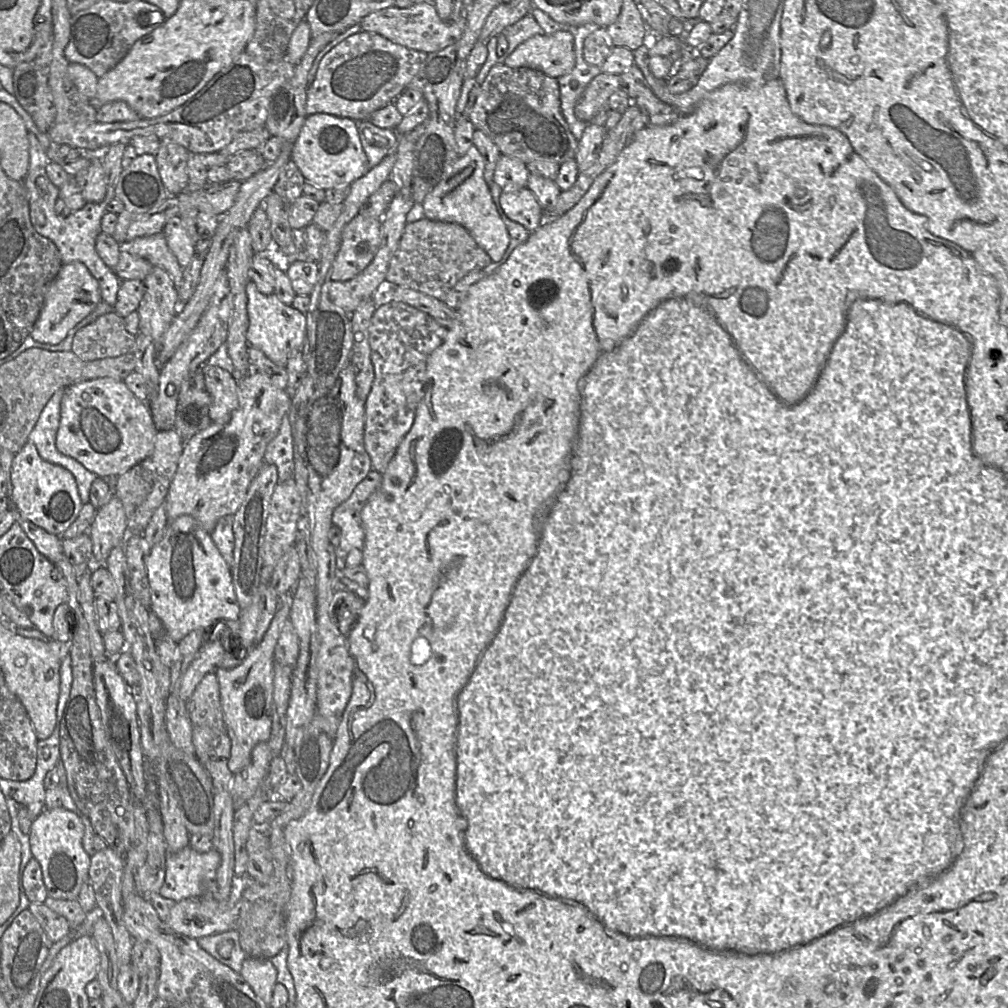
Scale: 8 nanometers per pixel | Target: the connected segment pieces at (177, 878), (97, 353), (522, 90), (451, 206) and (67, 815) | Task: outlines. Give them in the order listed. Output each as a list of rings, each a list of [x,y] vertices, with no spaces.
[[[190,846],[175,853],[166,853],[165,879],[159,894],[175,902],[201,897],[203,883],[215,881],[220,854],[211,849],[200,853]]]
[[[112,311],[79,329],[71,351],[84,361],[93,361],[132,352],[134,344],[135,335],[126,330],[124,318]]]
[[[497,63],[479,86],[479,94],[468,115],[475,129],[482,131],[498,147],[501,155],[528,164],[533,161],[550,161],[559,165],[575,158],[578,142],[561,111],[558,79],[529,67],[513,68]]]
[[[472,145],[467,153],[455,162],[447,178],[425,197],[421,206],[426,219],[463,226],[492,261],[497,262],[504,256],[510,236],[485,182],[484,168],[484,158]]]
[[[62,807],[45,808],[33,821],[29,831],[33,858],[41,865],[47,896],[77,900],[83,883],[89,878],[91,857],[82,846],[84,827],[78,816]]]

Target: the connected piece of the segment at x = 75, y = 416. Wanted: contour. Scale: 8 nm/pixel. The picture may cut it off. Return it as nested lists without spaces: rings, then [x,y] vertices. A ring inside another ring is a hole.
[[[110,377],[85,380],[64,388],[56,448],[80,462],[99,478],[118,476],[147,458],[153,451],[156,430],[147,401],[137,398],[123,380]]]

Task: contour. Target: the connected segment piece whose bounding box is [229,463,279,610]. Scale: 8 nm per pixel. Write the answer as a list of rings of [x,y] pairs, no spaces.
[[[263,463],[251,481],[241,506],[233,515],[235,545],[233,560],[229,568],[237,601],[241,610],[250,606],[252,598],[257,592],[259,577],[264,561],[264,540],[270,501],[274,489],[278,484],[279,478],[277,467],[274,464]]]

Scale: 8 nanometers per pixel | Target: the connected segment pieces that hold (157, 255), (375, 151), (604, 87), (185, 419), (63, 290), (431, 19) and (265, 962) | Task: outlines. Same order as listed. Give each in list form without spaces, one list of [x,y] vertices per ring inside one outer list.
[[[162,232],[136,238],[123,249],[127,249],[133,256],[147,260],[155,267],[162,268],[170,275],[177,289],[181,286],[183,268],[170,251]]]
[[[368,120],[356,121],[362,148],[370,168],[377,166],[398,145],[399,133],[395,129],[380,128]]]
[[[600,73],[585,87],[575,105],[575,116],[581,121],[590,123],[618,89],[620,89],[618,74]]]
[[[209,359],[203,365],[197,368],[196,372],[187,373],[182,380],[182,385],[179,387],[177,417],[174,427],[184,441],[187,441],[198,432],[208,428],[215,423],[210,417],[210,406],[212,398],[205,386],[205,377],[203,366],[209,363]]]
[[[76,261],[63,265],[46,293],[30,336],[35,341],[45,344],[60,343],[76,324],[96,308],[101,300],[97,280],[85,264]]]
[[[421,3],[408,8],[388,7],[372,12],[364,17],[359,25],[362,31],[375,32],[393,43],[429,54],[457,42],[463,35],[466,20],[463,16],[455,22],[445,23],[432,4]]]
[[[247,957],[242,963],[240,974],[255,995],[269,1006],[277,983],[277,971],[270,959]]]

